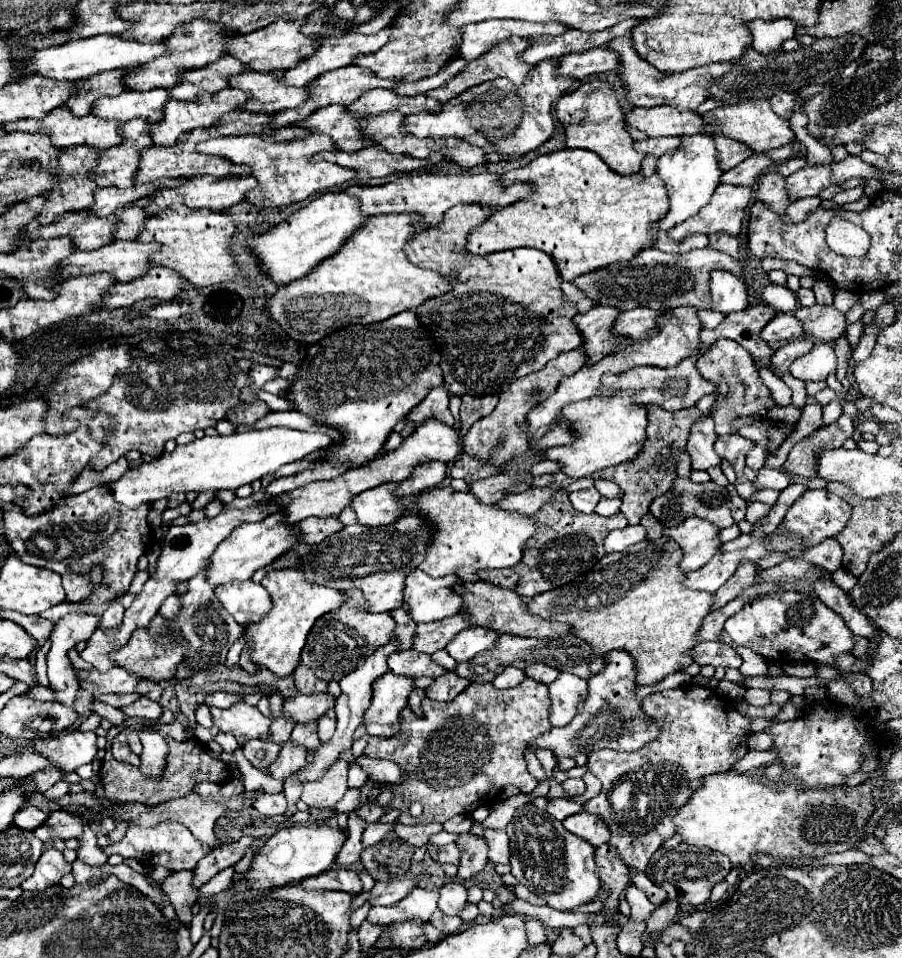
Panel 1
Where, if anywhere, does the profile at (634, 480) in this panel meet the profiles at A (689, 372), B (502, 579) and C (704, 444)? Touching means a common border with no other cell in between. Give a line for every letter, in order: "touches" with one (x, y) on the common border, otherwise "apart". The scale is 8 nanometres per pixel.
A: touches (667, 409)
B: touches (624, 517)
C: touches (689, 435)

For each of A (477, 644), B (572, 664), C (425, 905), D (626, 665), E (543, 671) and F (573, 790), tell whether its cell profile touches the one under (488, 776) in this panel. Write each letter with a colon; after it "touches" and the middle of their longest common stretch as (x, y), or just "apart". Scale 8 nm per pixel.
A: apart
B: touches (481, 682)
C: apart
D: touches (539, 735)
E: touches (536, 680)
F: apart

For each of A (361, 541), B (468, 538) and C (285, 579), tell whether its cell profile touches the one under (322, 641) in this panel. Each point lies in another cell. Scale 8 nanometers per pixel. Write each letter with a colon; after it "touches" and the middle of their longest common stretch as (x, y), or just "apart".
A: touches (363, 602)
B: apart
C: touches (315, 623)

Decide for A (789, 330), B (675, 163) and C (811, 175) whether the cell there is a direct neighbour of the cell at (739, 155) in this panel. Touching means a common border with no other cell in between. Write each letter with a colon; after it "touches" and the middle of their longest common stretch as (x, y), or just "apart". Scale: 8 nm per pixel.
A: apart
B: touches (716, 154)
C: apart

